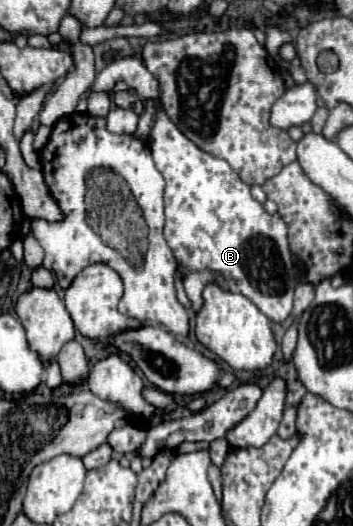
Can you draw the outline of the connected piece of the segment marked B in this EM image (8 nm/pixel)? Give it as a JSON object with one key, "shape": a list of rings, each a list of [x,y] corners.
{"shape":[[[121,57],[115,59],[111,63],[107,63],[107,67],[97,75],[97,79],[93,81],[93,85],[81,95],[75,113],[87,113],[87,99],[91,93],[101,93],[101,91],[111,91],[113,85],[117,81],[125,81],[131,89],[135,89],[135,93],[139,97],[153,97],[157,101],[157,115],[155,115],[155,125],[151,129],[149,135],[149,149],[153,153],[153,161],[155,167],[163,173],[165,177],[165,239],[169,243],[169,247],[173,249],[173,255],[179,263],[179,273],[183,275],[183,285],[185,285],[185,293],[191,301],[191,309],[193,313],[199,313],[199,309],[203,307],[203,289],[209,283],[217,283],[221,289],[231,291],[231,293],[241,293],[245,295],[249,301],[253,301],[261,313],[265,313],[269,317],[269,321],[273,323],[283,323],[293,309],[293,293],[295,293],[295,285],[297,285],[297,269],[293,265],[293,257],[289,251],[289,243],[287,243],[287,225],[281,219],[279,213],[267,213],[265,207],[253,199],[249,185],[245,185],[239,175],[229,167],[227,161],[199,149],[193,141],[189,141],[179,129],[177,125],[167,117],[167,113],[163,113],[163,107],[159,105],[159,85],[155,81],[155,77],[145,69],[143,61],[137,57]]]}

